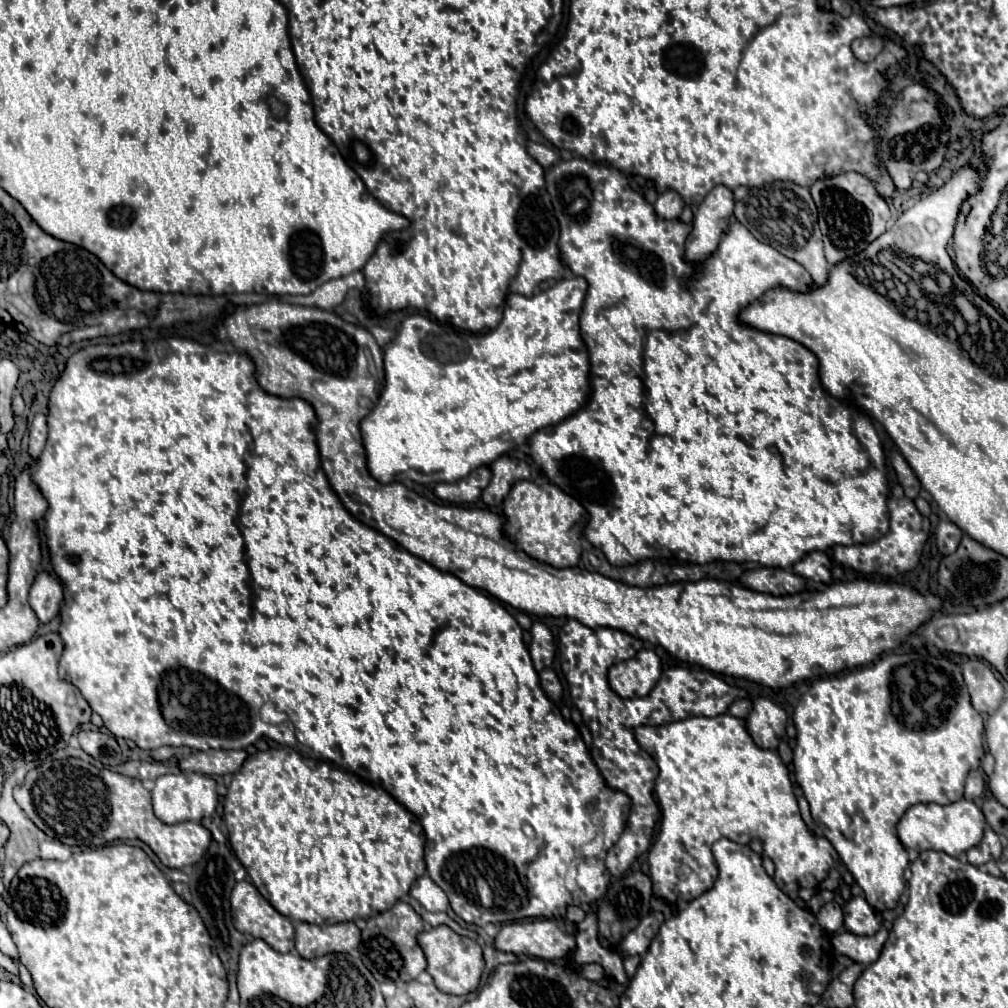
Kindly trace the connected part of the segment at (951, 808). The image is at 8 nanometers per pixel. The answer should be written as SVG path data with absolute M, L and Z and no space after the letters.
M959 800L947 806L915 804L901 816L897 824L897 838L911 852L939 850L939 852L947 852L957 858L981 842L983 828L985 828L985 816L975 802Z

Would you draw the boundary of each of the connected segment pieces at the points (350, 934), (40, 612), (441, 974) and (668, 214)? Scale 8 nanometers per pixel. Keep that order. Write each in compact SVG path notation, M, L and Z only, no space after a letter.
M353 922L341 924L307 924L295 928L295 948L301 958L321 958L331 952L351 952L361 942L361 932Z
M39 574L29 590L29 604L41 624L47 624L57 616L61 600L63 600L63 588L59 580L51 574Z
M437 926L419 934L419 946L427 958L427 972L433 976L435 986L445 994L475 992L483 972L483 954L479 942L455 934L449 926Z
M675 190L663 192L655 202L655 212L667 220L679 218L681 210L683 210L683 198L679 194L675 194Z

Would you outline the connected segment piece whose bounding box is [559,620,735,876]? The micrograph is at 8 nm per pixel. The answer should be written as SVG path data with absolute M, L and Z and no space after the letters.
M569 620L559 632L561 670L569 684L573 704L581 712L583 722L593 736L593 760L607 786L631 798L625 830L609 848L605 860L613 876L621 876L631 862L651 846L653 828L659 816L659 808L653 798L653 782L659 768L655 760L635 742L633 728L641 725L660 726L691 716L717 716L727 712L727 706L735 700L735 688L703 668L667 670L667 688L653 688L645 698L617 698L617 694L609 688L607 670L617 662L633 658L641 648L643 640L633 638L627 632L613 628L587 628L579 620Z

